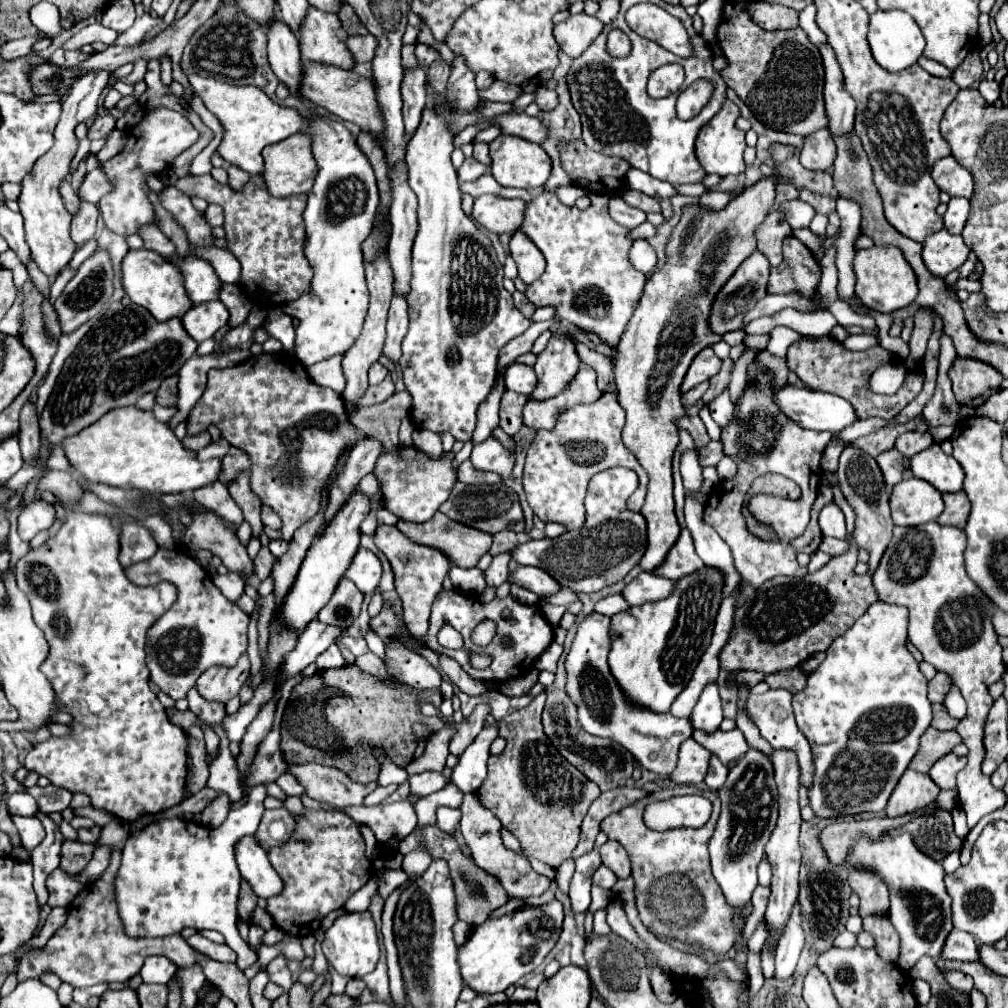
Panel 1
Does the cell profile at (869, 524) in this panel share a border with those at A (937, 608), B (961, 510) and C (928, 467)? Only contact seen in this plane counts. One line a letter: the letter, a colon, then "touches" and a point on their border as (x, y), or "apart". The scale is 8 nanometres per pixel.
A: touches (884, 550)
B: apart
C: apart

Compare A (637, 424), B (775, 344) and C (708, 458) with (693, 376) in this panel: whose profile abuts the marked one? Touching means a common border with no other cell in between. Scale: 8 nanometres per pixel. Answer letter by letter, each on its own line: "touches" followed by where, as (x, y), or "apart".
A: touches (690, 364)
B: apart
C: apart

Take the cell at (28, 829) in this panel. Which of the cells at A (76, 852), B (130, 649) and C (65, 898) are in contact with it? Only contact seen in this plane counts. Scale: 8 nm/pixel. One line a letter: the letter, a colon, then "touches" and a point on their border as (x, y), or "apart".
A: apart
B: apart
C: apart

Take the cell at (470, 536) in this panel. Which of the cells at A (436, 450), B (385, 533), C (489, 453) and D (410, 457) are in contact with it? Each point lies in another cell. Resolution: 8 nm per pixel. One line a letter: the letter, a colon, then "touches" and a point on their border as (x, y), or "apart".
A: apart
B: touches (424, 545)
C: apart
D: touches (418, 521)

